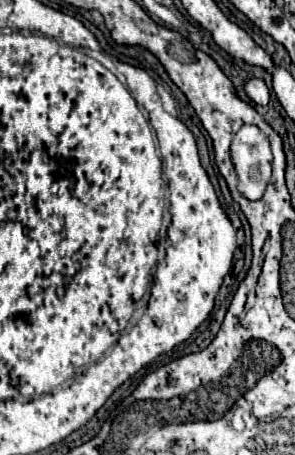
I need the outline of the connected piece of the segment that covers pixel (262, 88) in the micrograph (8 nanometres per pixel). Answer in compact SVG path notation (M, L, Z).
M249 79L245 85L245 91L251 97L251 101L255 101L257 105L269 103L269 87L263 79Z

